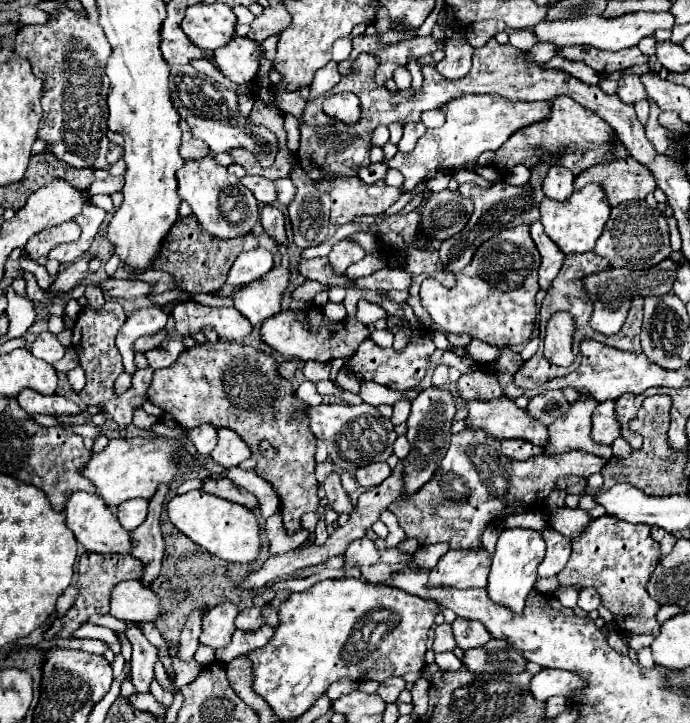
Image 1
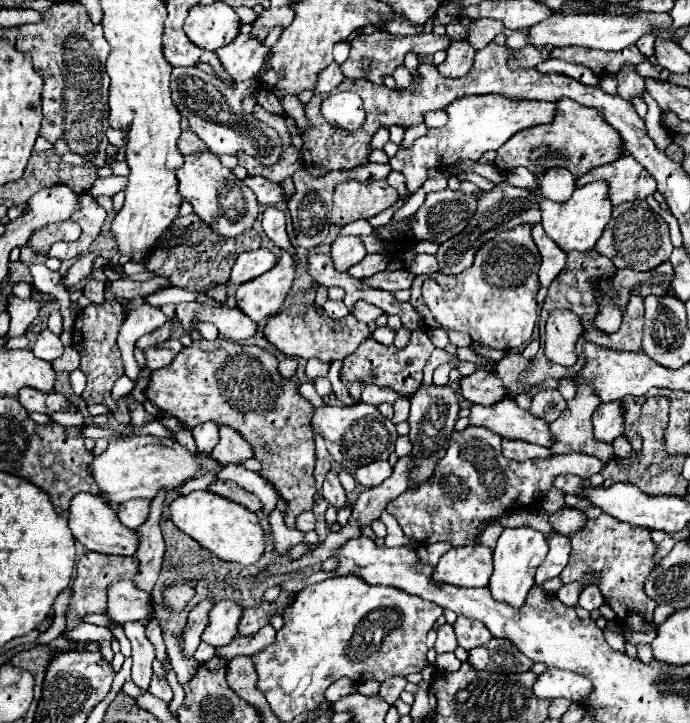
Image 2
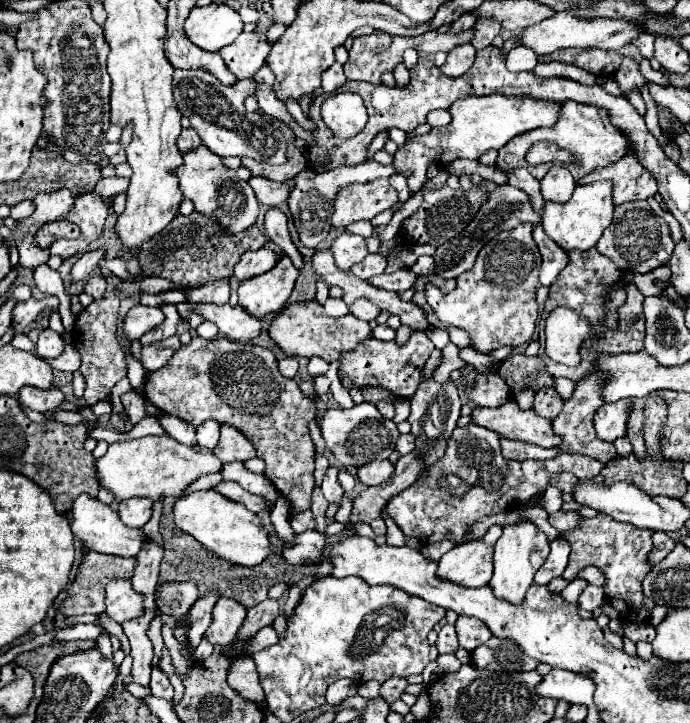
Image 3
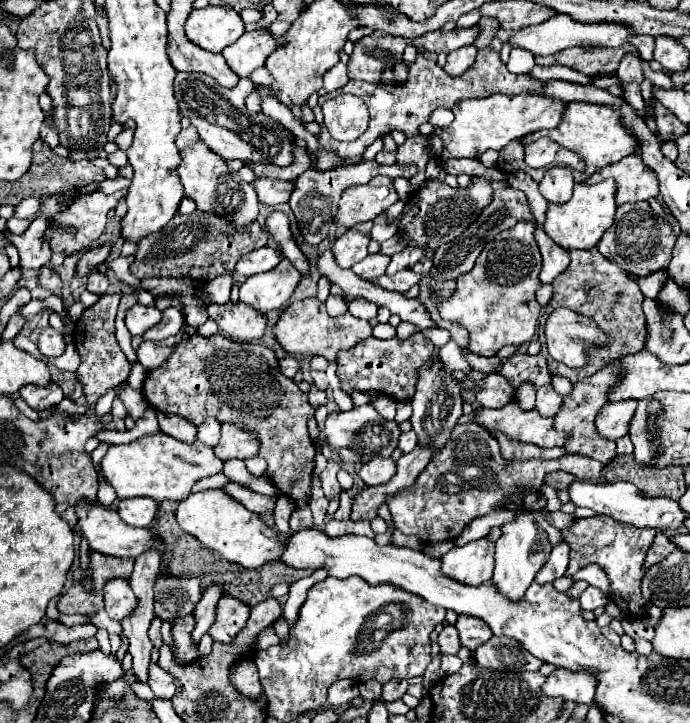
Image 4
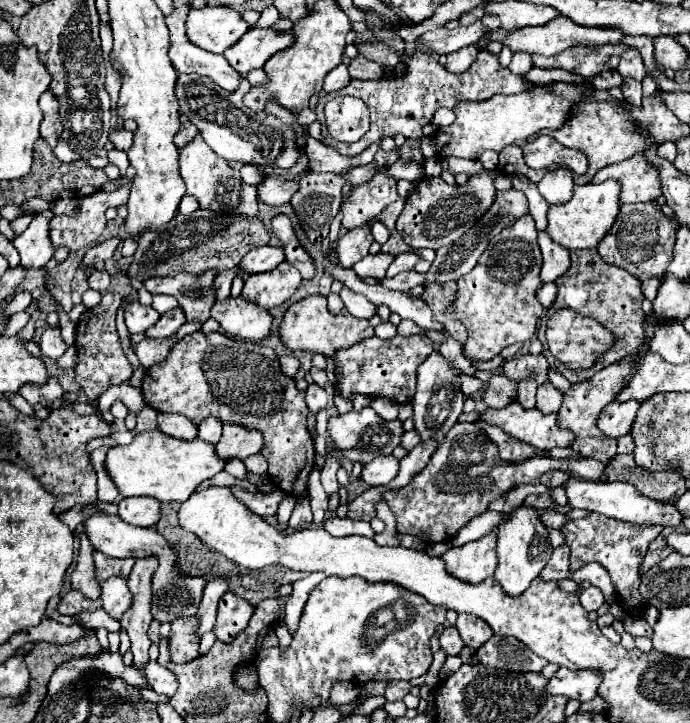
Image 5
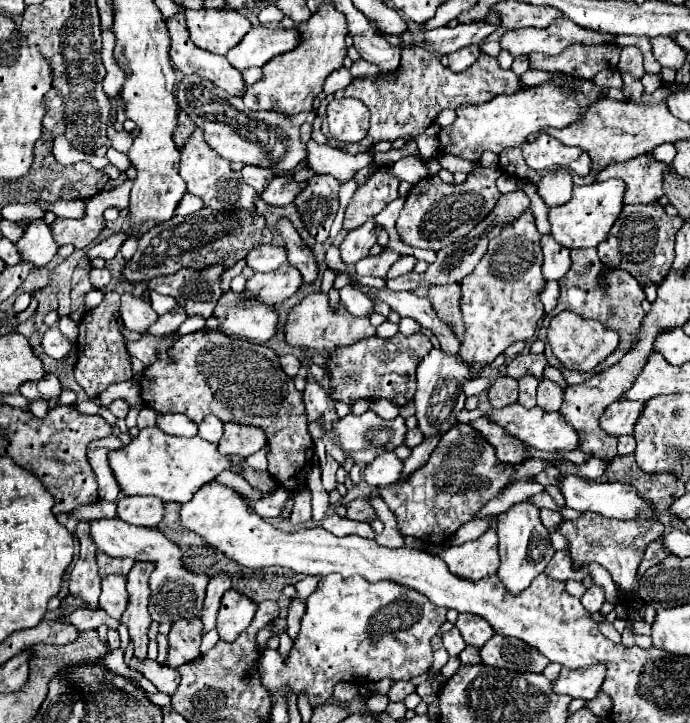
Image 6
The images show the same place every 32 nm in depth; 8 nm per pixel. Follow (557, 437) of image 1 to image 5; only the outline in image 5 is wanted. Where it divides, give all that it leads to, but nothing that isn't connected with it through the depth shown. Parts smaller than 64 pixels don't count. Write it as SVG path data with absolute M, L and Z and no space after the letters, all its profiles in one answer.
M630 356L622 358L620 362L612 364L612 366L606 366L602 368L600 372L596 372L592 378L584 380L584 382L578 382L578 384L572 384L572 388L564 394L564 402L562 402L562 408L558 412L558 424L562 428L568 428L570 432L574 432L576 440L570 444L570 448L586 458L596 458L600 462L610 462L614 456L616 456L616 440L604 436L598 426L596 426L596 418L598 414L602 412L602 408L614 400L614 394L624 388L628 376L632 374L632 364L628 360Z

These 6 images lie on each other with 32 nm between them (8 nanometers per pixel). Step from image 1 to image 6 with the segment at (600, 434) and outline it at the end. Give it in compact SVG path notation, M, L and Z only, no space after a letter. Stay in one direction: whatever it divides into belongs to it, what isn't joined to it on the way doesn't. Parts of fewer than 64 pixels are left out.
M634 400L612 402L600 418L600 428L616 438L624 436L624 434L632 434L632 428L634 428L636 418L640 416L642 408L644 408L644 404L634 402Z

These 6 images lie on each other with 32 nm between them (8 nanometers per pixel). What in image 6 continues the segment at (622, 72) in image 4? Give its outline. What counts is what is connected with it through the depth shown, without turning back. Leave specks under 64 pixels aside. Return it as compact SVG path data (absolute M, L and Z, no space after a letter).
M626 46L620 54L620 64L618 64L618 70L624 74L632 74L636 80L640 80L646 72L644 72L644 66L642 66L642 52L636 48L636 46Z

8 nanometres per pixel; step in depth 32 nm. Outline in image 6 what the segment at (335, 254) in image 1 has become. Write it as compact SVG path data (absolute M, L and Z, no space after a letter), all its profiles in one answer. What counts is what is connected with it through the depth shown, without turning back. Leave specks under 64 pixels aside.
M368 220L364 226L360 226L356 230L350 230L344 236L344 240L340 244L340 256L342 256L342 262L346 266L354 266L358 260L368 256L370 246L376 244L374 226L376 226L376 222Z

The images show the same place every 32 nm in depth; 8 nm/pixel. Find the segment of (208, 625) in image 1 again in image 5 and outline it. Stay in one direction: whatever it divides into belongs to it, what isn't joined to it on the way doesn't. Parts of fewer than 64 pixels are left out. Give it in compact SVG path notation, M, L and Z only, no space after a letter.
M226 592L220 598L218 618L216 618L212 632L216 634L216 638L220 642L232 642L236 638L236 634L248 626L252 610L254 608L244 598L238 598L236 594Z

